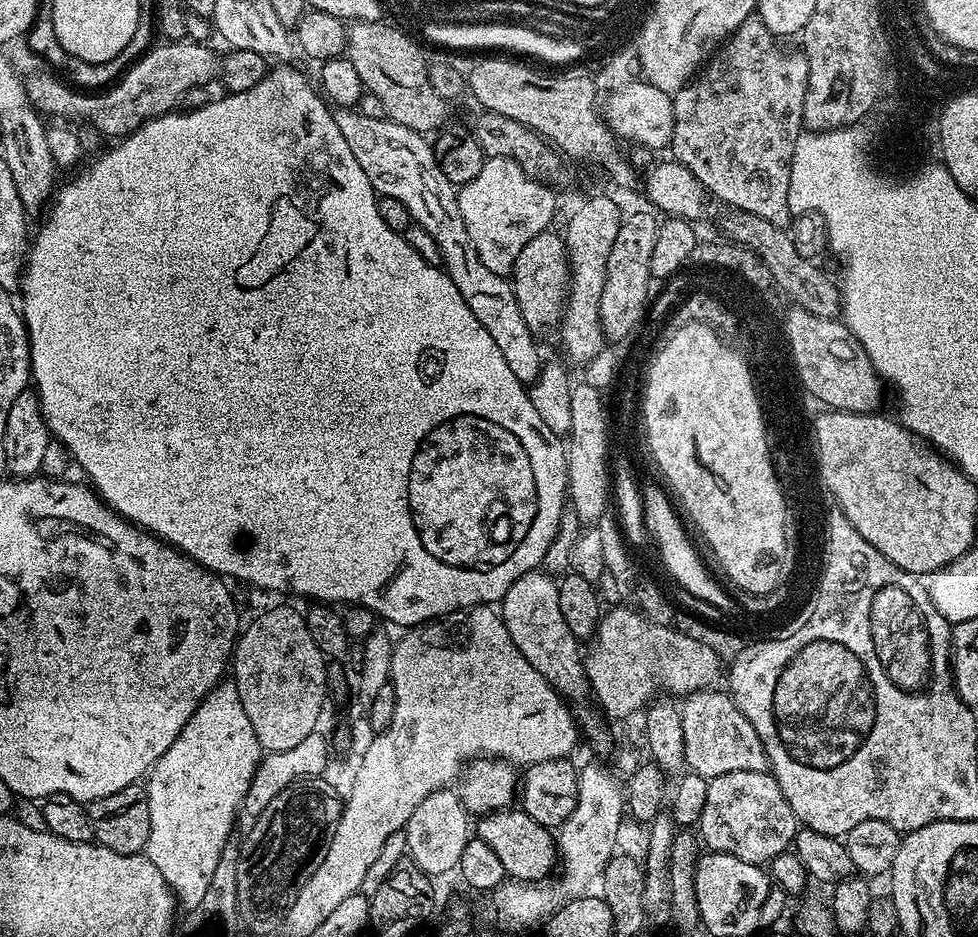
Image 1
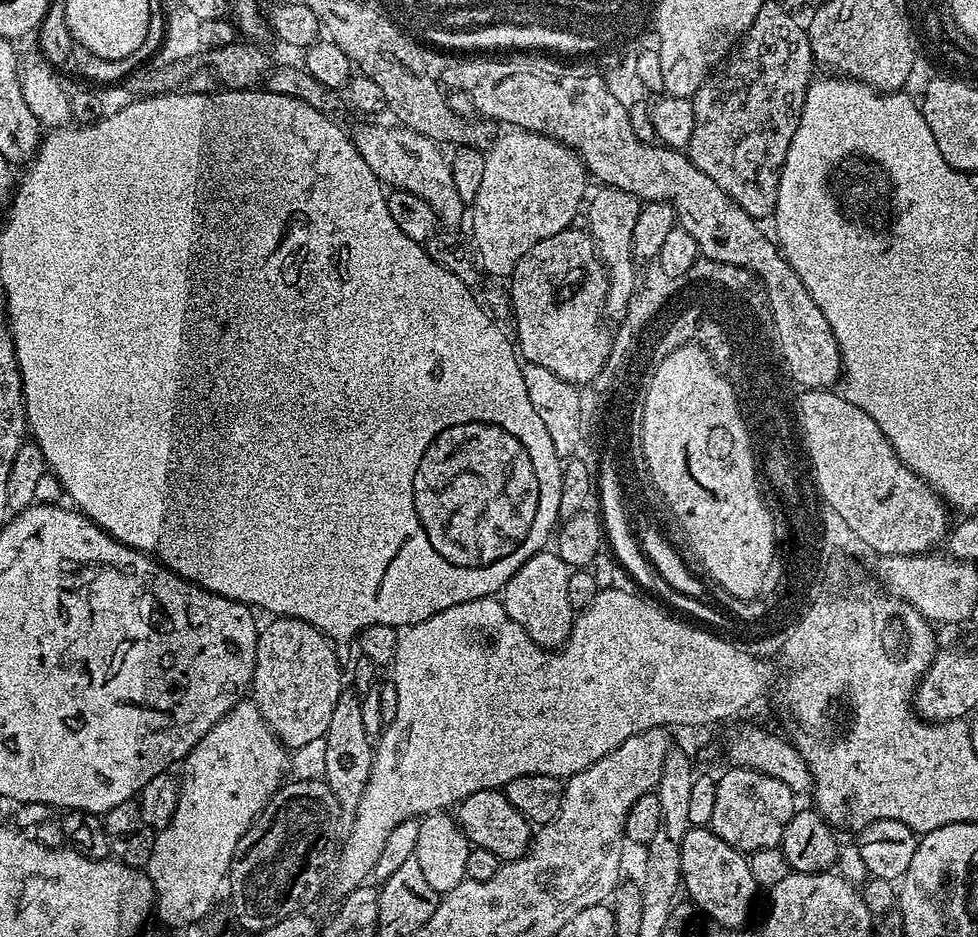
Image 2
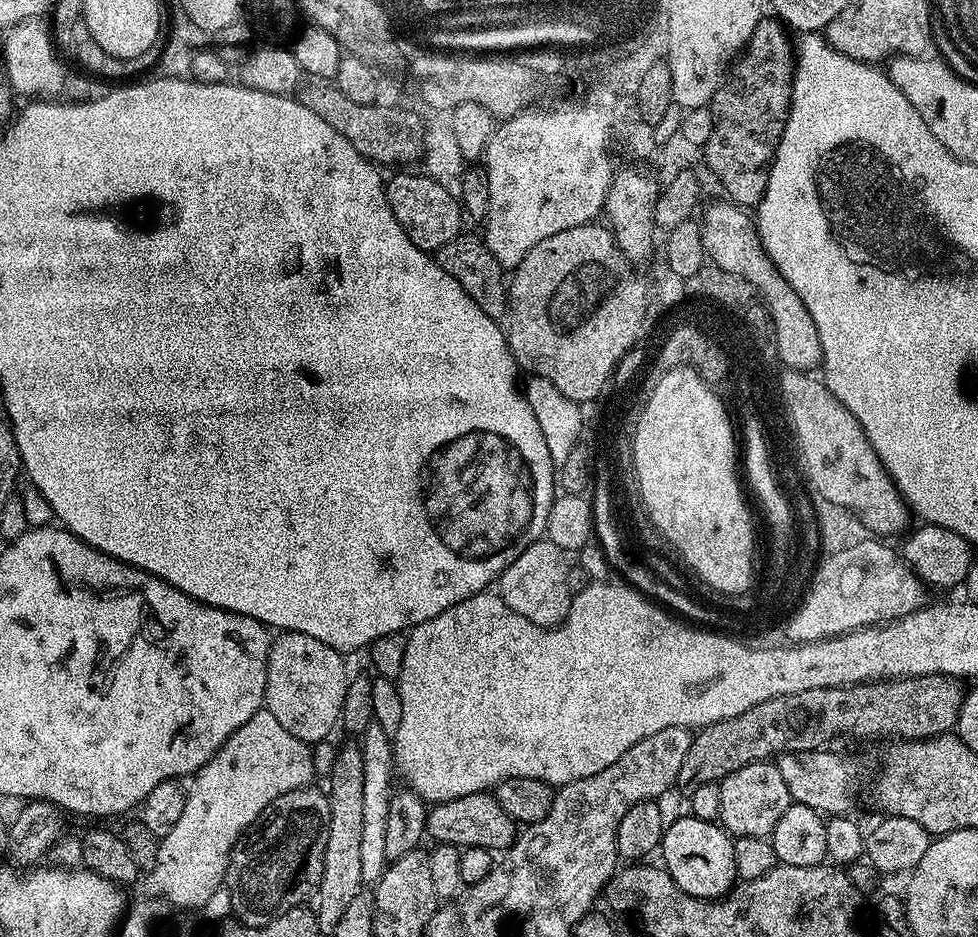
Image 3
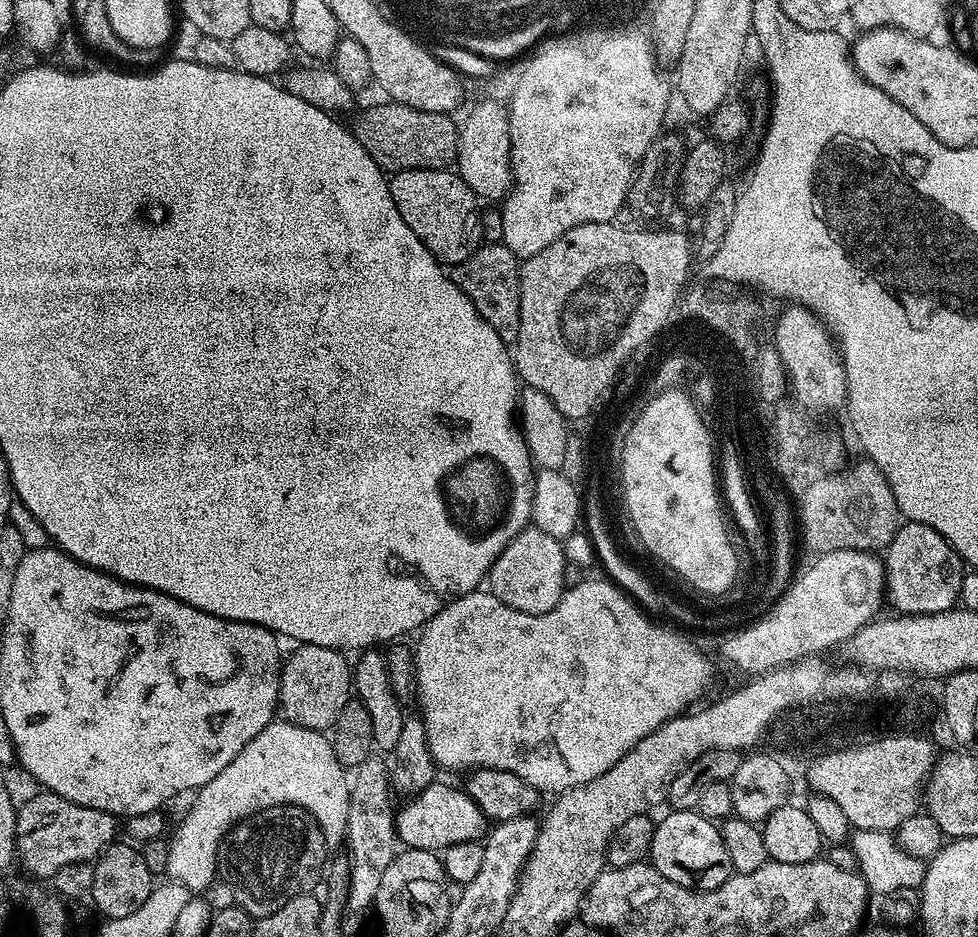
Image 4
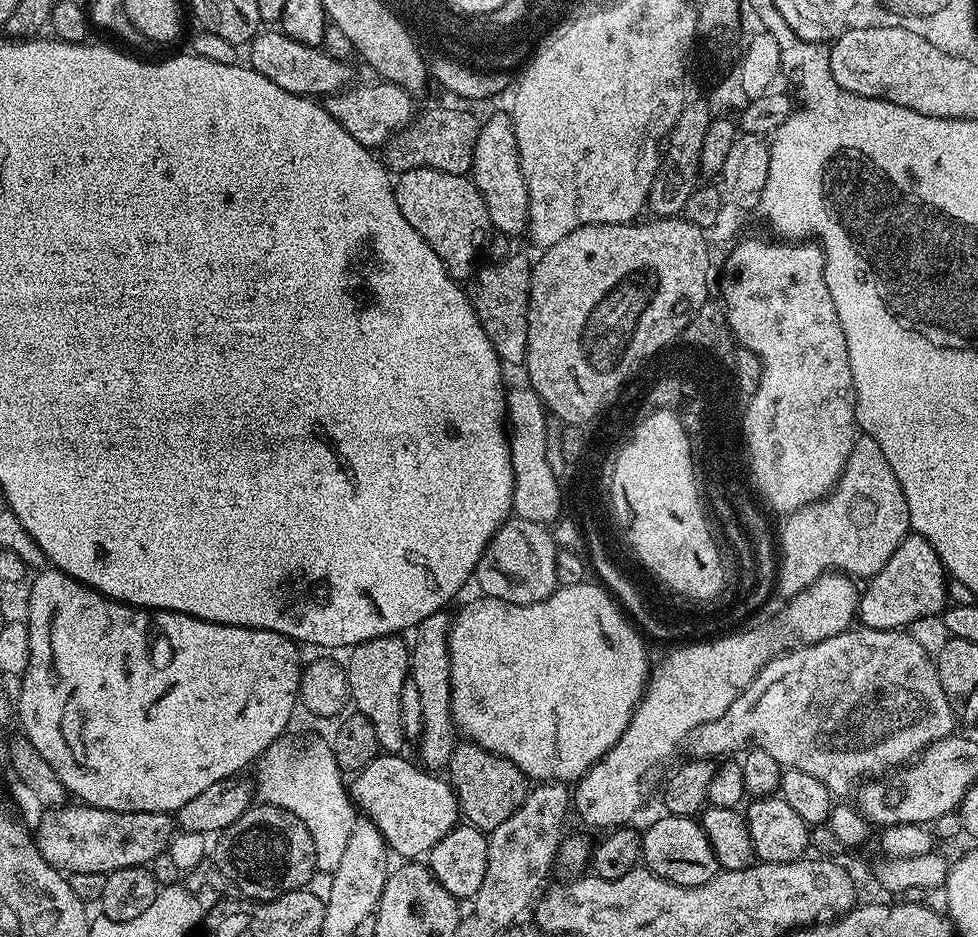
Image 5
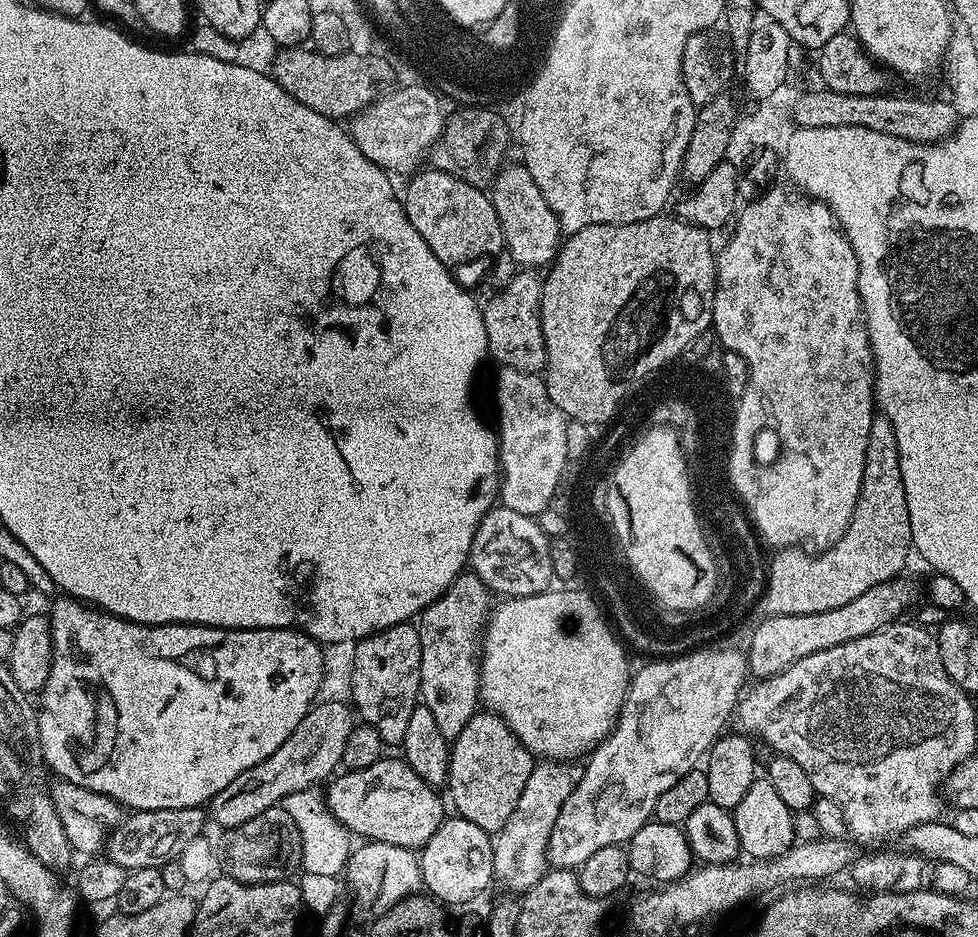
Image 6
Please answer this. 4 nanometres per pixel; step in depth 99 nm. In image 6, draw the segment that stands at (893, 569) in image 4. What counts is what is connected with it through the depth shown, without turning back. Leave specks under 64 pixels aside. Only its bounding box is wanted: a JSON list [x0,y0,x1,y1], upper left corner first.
[746,578,912,680]

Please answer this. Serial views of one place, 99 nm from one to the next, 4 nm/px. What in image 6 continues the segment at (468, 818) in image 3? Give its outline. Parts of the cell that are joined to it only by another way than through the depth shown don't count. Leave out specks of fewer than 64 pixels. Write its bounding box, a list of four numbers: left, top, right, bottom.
[327,758,446,850]

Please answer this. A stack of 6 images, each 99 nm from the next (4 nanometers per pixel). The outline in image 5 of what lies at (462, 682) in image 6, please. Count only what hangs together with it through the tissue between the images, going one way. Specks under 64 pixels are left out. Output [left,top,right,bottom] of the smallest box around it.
[410,611,458,774]

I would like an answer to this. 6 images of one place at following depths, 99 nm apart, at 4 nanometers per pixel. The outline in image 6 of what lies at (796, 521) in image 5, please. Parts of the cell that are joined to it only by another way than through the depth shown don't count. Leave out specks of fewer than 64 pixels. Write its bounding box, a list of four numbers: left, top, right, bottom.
[764,414,912,615]

